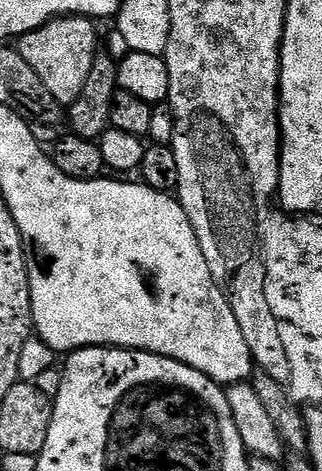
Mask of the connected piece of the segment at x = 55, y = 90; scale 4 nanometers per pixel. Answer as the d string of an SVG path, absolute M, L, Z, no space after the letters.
M60 16L18 37L17 47L21 58L25 58L25 62L37 70L37 78L49 86L49 94L53 94L61 105L69 106L75 101L89 79L89 70L93 70L93 62L101 48L101 36L99 40L95 24L94 19L85 16Z

